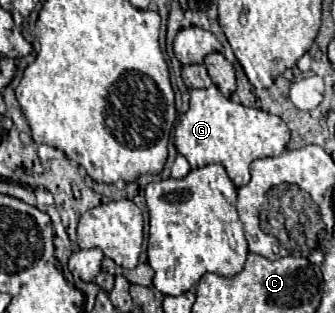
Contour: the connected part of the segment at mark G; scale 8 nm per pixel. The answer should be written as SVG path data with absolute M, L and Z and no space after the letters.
M212 84L210 88L194 88L190 92L190 108L176 126L176 148L192 168L206 164L222 164L236 188L250 182L250 162L268 156L280 156L290 140L286 122L258 108L248 108L222 96Z

